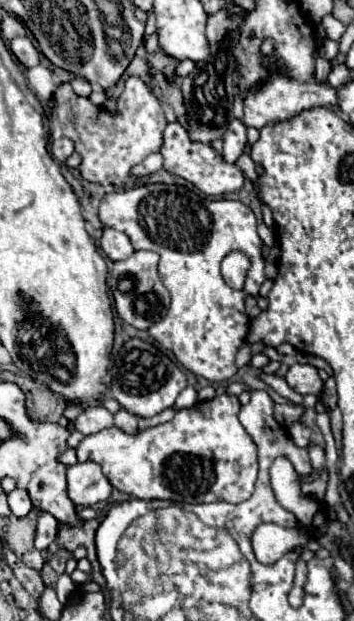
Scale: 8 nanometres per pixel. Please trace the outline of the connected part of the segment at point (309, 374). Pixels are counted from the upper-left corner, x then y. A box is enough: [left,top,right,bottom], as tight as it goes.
[285,363,323,395]

